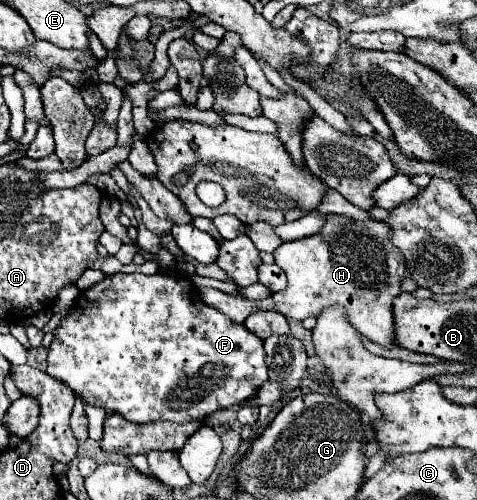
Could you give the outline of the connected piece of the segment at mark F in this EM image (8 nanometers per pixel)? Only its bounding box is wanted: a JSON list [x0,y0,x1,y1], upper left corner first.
[47,273,269,455]

